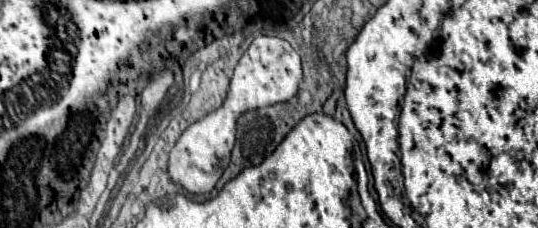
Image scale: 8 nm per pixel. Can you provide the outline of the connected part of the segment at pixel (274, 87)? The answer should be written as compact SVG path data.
M257 36L241 56L231 78L231 94L227 94L225 104L213 112L213 122L203 122L201 118L199 122L191 124L173 146L169 154L171 180L189 192L211 192L229 164L235 144L235 120L253 108L291 100L297 94L299 82L301 60L293 46L277 36Z

